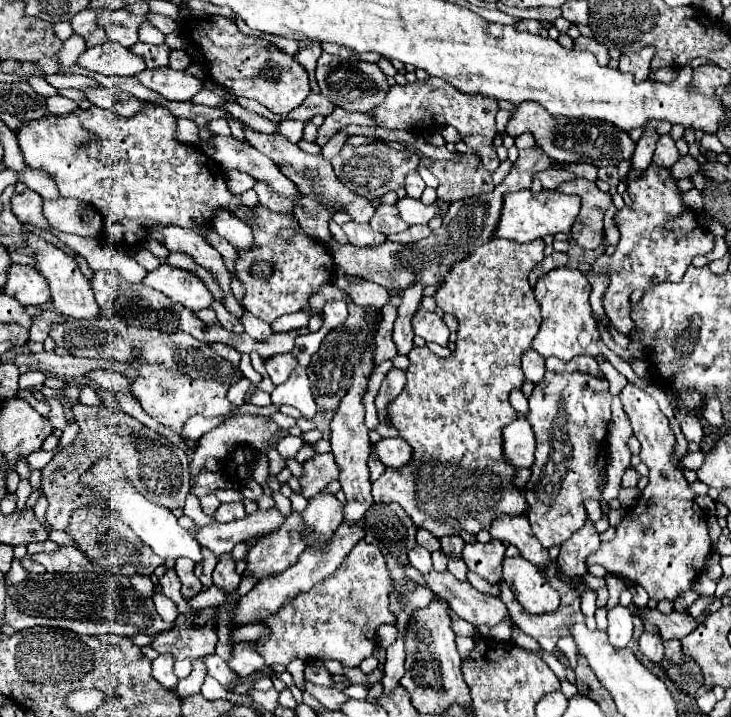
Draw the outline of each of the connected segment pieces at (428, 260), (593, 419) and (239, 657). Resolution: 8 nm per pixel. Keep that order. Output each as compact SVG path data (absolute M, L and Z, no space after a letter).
M534 146L534 150L522 150L518 160L514 162L514 168L504 178L504 182L494 188L494 192L452 202L448 214L444 216L444 224L438 230L432 230L432 234L420 242L398 244L398 242L386 240L380 246L358 248L352 244L338 244L338 242L330 240L328 250L334 258L336 270L342 274L362 276L364 280L376 282L376 284L384 286L386 290L404 292L406 288L410 288L414 284L440 288L456 262L468 258L478 246L482 246L494 238L494 232L496 232L498 220L500 220L500 210L502 210L502 196L506 192L516 192L516 190L528 188L532 184L532 176L536 172L546 170L550 166L550 162L552 162L550 158L540 154L538 146Z
M546 372L544 380L538 382L538 384L534 386L532 396L528 398L528 404L530 404L530 410L528 410L528 414L526 414L526 420L530 422L530 426L532 426L532 430L534 430L534 434L536 434L536 460L534 460L532 468L530 468L530 470L532 470L532 476L530 476L530 480L526 482L526 486L524 486L524 498L526 498L526 506L528 506L526 516L528 516L528 520L530 520L532 532L534 532L536 538L540 540L540 544L542 544L544 548L552 548L552 546L556 546L556 544L566 542L578 528L584 526L584 522L586 522L584 500L598 501L602 507L602 516L608 519L610 506L601 499L600 486L602 486L602 482L606 480L606 456L604 456L604 454L606 454L606 436L608 436L608 424L610 424L612 394L610 394L610 390L608 390L608 382L606 382L606 380L598 380L598 378L590 376L590 374L576 374L576 372L574 372L574 374L568 374L568 372Z
M242 642L232 648L232 658L228 660L228 668L238 676L250 676L256 670L266 668L266 662L258 654L252 642Z

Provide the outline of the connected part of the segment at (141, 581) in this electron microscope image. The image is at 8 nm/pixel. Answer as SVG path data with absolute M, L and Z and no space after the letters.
M136 576L136 578L132 578L130 582L132 582L132 586L134 586L134 588L144 596L144 598L152 600L152 596L154 596L154 584L152 584L152 580L150 580L150 578Z

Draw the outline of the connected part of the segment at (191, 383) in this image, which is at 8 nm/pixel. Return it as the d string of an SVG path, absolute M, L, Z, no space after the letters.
M134 360L132 368L136 370L136 376L128 378L128 380L132 386L134 398L140 402L140 406L144 408L144 412L148 416L152 416L158 424L176 432L190 452L194 452L198 446L198 442L182 436L182 428L190 416L202 414L202 416L210 416L210 418L230 418L238 410L238 406L232 404L226 396L228 388L230 388L230 384L226 384L226 382L206 380L206 378L190 378L188 374L182 374L182 372L176 374L172 370L166 370L166 366L154 364L154 362Z

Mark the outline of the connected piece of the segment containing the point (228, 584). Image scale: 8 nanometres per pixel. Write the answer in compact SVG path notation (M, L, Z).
M224 554L214 568L214 584L224 592L234 592L240 584L240 576L236 574L236 562L230 554Z

